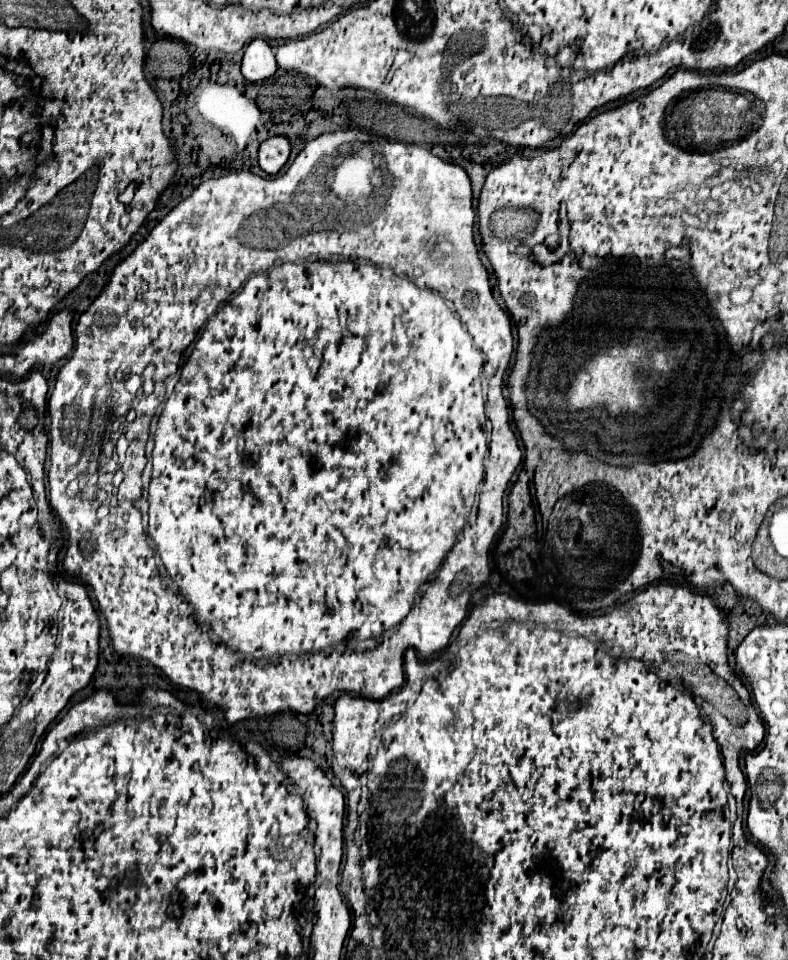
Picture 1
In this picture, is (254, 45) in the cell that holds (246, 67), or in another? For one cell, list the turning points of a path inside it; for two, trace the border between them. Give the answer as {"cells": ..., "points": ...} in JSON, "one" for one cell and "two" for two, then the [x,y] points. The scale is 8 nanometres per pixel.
{"cells":"one","points":[[252,56]]}

